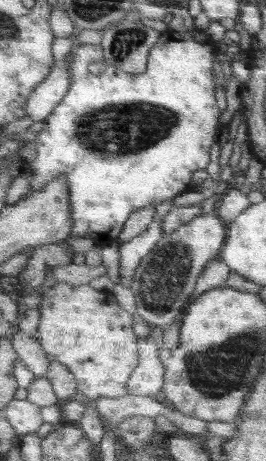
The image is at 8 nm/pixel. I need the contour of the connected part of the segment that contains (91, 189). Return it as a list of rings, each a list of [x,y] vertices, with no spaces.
[[[196,28],[180,33],[173,30],[173,34],[168,34],[166,40],[156,41],[154,48],[148,53],[147,67],[140,74],[124,72],[122,69],[112,65],[106,65],[102,74],[93,74],[88,70],[90,64],[104,61],[104,54],[101,44],[83,44],[71,54],[67,61],[70,61],[70,73],[72,73],[72,82],[70,88],[64,95],[64,98],[58,103],[58,106],[46,118],[48,127],[46,130],[38,133],[36,145],[38,157],[34,162],[24,163],[23,174],[31,174],[31,192],[39,192],[41,188],[46,188],[54,179],[64,175],[69,185],[69,196],[72,202],[73,210],[73,230],[69,235],[82,236],[82,238],[92,238],[97,246],[105,246],[113,241],[118,241],[119,232],[125,227],[129,216],[142,208],[160,205],[163,201],[176,197],[182,190],[188,188],[186,182],[192,180],[192,174],[196,170],[205,170],[211,162],[210,152],[216,136],[218,136],[218,120],[220,120],[220,108],[216,104],[216,88],[214,88],[214,52],[216,52],[216,41],[210,37],[205,31]]]

